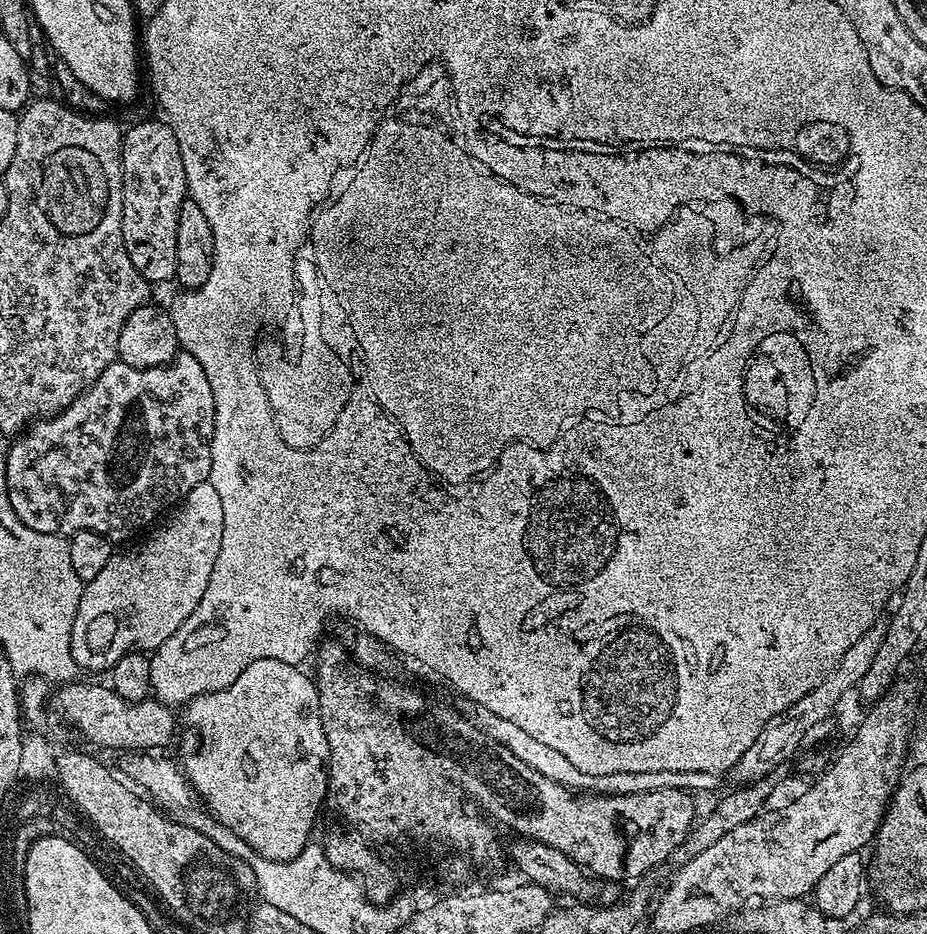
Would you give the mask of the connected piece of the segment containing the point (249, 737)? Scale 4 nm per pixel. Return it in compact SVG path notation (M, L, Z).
M260 658L258 662L250 662L242 674L226 690L210 692L201 691L194 701L196 707L196 736L204 749L201 752L192 752L185 760L182 760L182 771L192 785L195 795L204 799L204 804L210 815L222 827L226 827L242 838L242 842L249 844L257 856L267 860L293 860L302 854L304 848L309 847L312 836L312 827L316 824L316 815L320 807L325 807L328 799L328 743L326 742L326 730L322 726L322 714L320 713L320 691L316 689L315 679L304 673L303 667L278 662L274 658Z

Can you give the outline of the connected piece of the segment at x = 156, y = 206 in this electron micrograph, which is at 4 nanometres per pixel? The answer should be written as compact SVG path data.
M155 119L140 120L129 132L127 129L120 146L120 168L124 171L122 238L130 262L152 286L175 277L178 210L182 210L182 202L188 196L178 138L174 138L174 130L163 119Z

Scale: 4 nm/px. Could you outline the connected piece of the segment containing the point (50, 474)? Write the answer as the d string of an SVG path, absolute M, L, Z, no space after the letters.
M181 351L176 359L165 364L163 368L131 368L122 363L111 364L102 370L100 377L64 411L57 416L50 416L47 420L38 420L23 434L15 437L9 443L8 457L6 458L6 490L8 501L18 514L18 518L30 530L38 530L42 534L51 536L69 537L82 530L94 530L102 534L107 540L119 542L128 540L135 532L140 532L163 508L179 505L184 495L198 482L208 479L212 463L210 462L210 446L214 434L214 392L210 390L210 380L200 370L198 358L194 358L188 352Z

